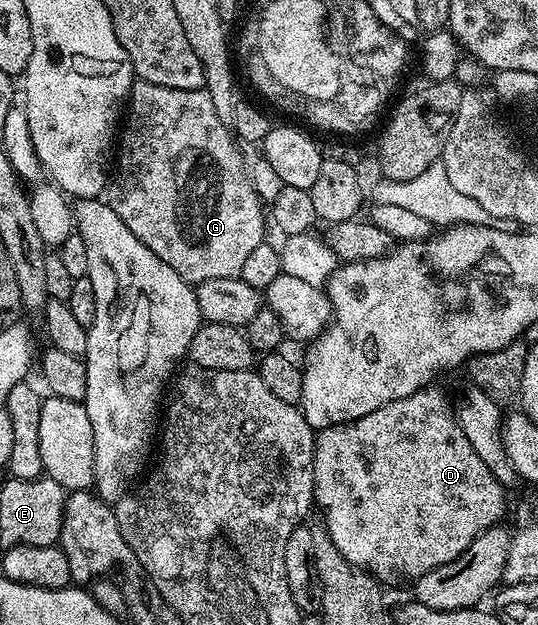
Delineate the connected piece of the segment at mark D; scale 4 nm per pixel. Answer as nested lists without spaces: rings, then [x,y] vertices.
[[[434,385],[427,386],[421,391],[412,393],[400,401],[392,401],[372,413],[368,417],[360,417],[351,423],[341,423],[335,427],[329,427],[317,432],[314,440],[314,501],[317,510],[322,510],[321,522],[326,528],[328,537],[332,537],[332,545],[344,553],[344,557],[352,565],[369,571],[379,583],[389,585],[389,583],[413,584],[415,579],[419,579],[424,573],[436,569],[440,565],[448,565],[448,561],[456,561],[476,537],[490,527],[497,527],[503,522],[506,515],[506,494],[507,488],[496,478],[480,461],[476,449],[468,445],[468,437],[460,429],[455,412],[452,410],[452,403],[446,400],[446,395],[442,391],[437,391]]]

